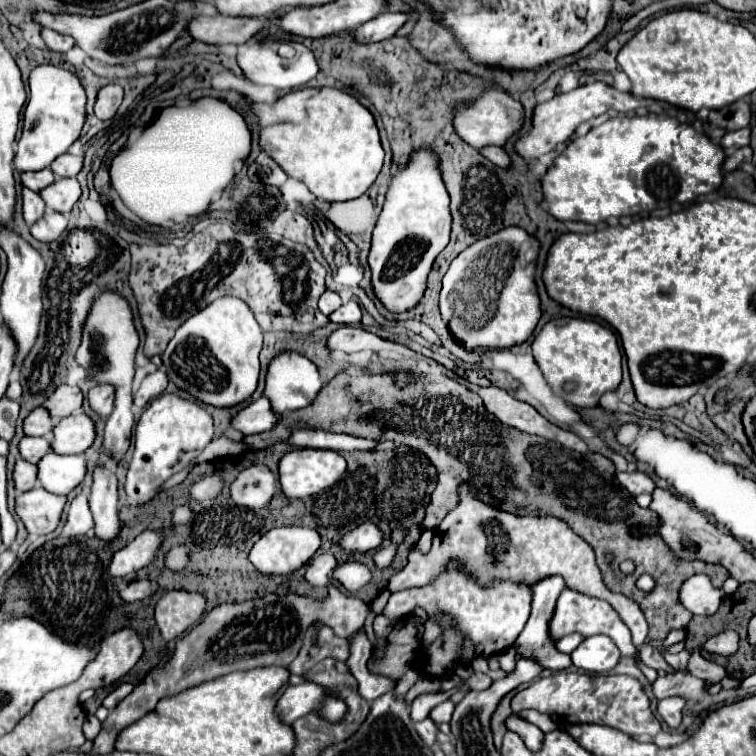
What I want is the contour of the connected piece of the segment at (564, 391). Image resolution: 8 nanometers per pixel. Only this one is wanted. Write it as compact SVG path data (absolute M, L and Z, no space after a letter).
M588 318L550 320L534 338L532 354L554 394L574 406L596 406L600 396L622 380L622 354L614 332Z

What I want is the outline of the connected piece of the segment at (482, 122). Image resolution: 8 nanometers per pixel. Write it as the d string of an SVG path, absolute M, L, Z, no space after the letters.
M486 90L476 102L458 108L454 118L454 128L464 142L474 148L484 146L504 146L510 136L514 136L524 124L524 108L518 100L508 96L502 90Z

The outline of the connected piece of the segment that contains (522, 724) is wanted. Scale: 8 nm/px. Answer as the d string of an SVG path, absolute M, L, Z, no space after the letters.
M512 714L512 716L506 720L506 726L508 726L508 730L514 730L514 732L520 734L520 738L522 738L524 744L528 746L528 750L538 752L538 750L542 748L544 732L542 732L538 726L530 724L530 722L522 720L522 718L518 718L516 714Z

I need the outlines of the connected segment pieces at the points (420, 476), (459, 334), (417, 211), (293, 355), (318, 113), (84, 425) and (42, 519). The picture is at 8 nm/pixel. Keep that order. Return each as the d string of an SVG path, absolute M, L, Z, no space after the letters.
M396 448L396 450L378 450L378 452L364 452L364 450L354 450L354 452L346 452L344 454L348 468L344 478L334 484L330 490L326 490L326 500L322 502L320 496L316 496L312 500L312 508L298 508L290 512L290 518L282 518L282 520L290 520L296 524L306 524L306 526L314 526L320 534L322 534L323 543L328 544L328 550L332 548L332 544L338 544L336 528L346 528L348 532L348 524L362 524L362 522L376 522L376 526L380 526L380 530L384 530L384 542L380 548L384 548L384 544L390 544L390 530L394 526L404 526L408 530L406 540L398 546L398 554L394 558L394 566L396 564L406 564L406 558L410 554L410 550L416 546L420 534L422 534L422 526L420 522L424 520L424 510L430 502L430 496L436 488L436 480L438 480L438 472L432 466L432 462L420 454L418 450L410 450L410 448Z
M506 226L498 234L480 238L456 256L452 284L442 290L440 312L454 338L470 348L510 348L522 344L540 320L540 296L536 288L536 258L540 242L518 226Z
M432 150L412 152L408 164L392 176L368 256L374 292L390 312L404 312L422 298L432 260L448 244L450 218L450 198L440 174L440 160Z
M284 350L284 352L276 354L268 364L264 396L270 400L272 412L284 414L284 412L300 410L300 408L312 404L312 400L316 398L316 394L322 386L324 384L320 380L318 368L310 358L306 358L306 356L302 356L300 352L294 352L294 350Z
M304 88L282 96L274 106L252 102L252 110L260 124L260 146L320 200L354 200L372 186L382 170L384 150L374 116L342 90Z
M76 412L62 418L52 434L56 454L82 454L94 442L94 422L84 412Z
M38 486L30 492L16 496L14 512L24 522L30 534L48 534L56 530L64 504L66 496L50 494L48 490Z

